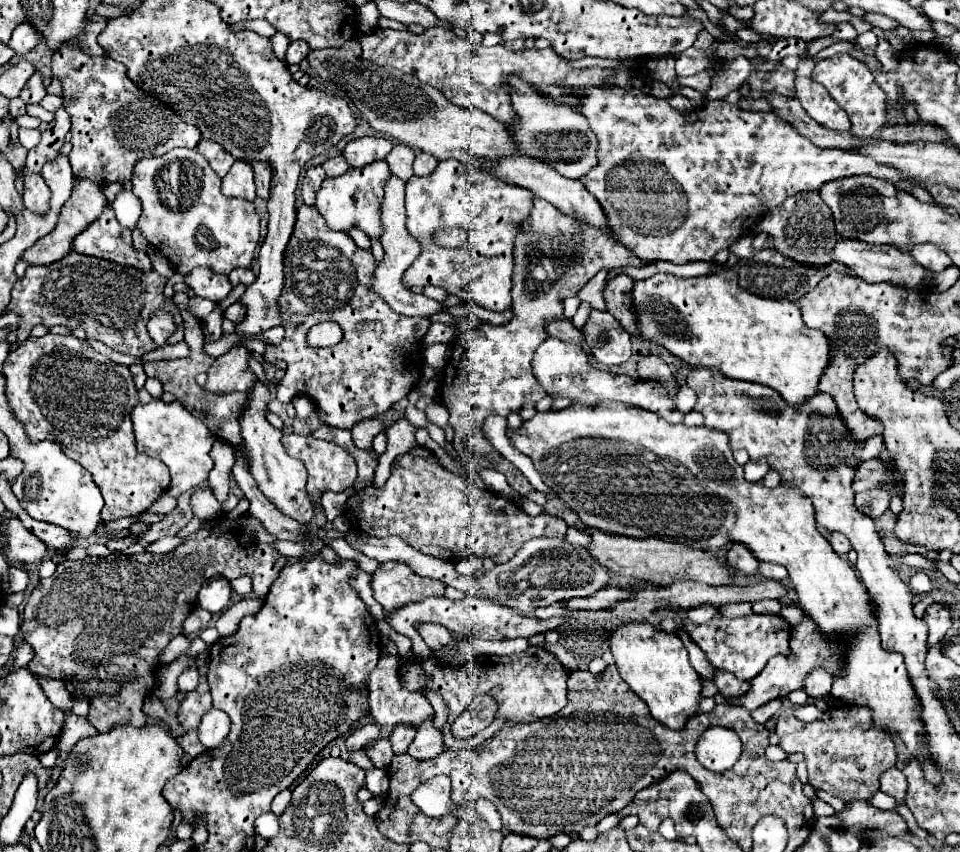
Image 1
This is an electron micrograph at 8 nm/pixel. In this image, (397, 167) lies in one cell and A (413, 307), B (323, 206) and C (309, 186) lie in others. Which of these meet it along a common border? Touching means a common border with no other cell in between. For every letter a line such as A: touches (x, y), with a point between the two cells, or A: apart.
A: touches (398, 176)
B: touches (388, 165)
C: apart

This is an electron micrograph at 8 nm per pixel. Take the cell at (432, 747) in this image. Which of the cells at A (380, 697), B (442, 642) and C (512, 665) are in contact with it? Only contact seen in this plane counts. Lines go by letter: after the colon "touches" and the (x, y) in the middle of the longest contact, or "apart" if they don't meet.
A: touches (425, 720)
B: apart
C: touches (442, 738)

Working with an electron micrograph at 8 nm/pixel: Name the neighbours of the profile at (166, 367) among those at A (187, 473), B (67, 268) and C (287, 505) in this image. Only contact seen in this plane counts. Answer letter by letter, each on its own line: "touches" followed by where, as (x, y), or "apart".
A: touches (191, 413)
B: touches (181, 316)
C: touches (238, 417)

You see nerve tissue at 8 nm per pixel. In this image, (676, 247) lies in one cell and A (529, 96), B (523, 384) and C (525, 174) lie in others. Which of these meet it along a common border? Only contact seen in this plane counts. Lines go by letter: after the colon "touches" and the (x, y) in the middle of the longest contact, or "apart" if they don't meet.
A: touches (596, 140)
B: touches (636, 255)
C: touches (602, 210)

